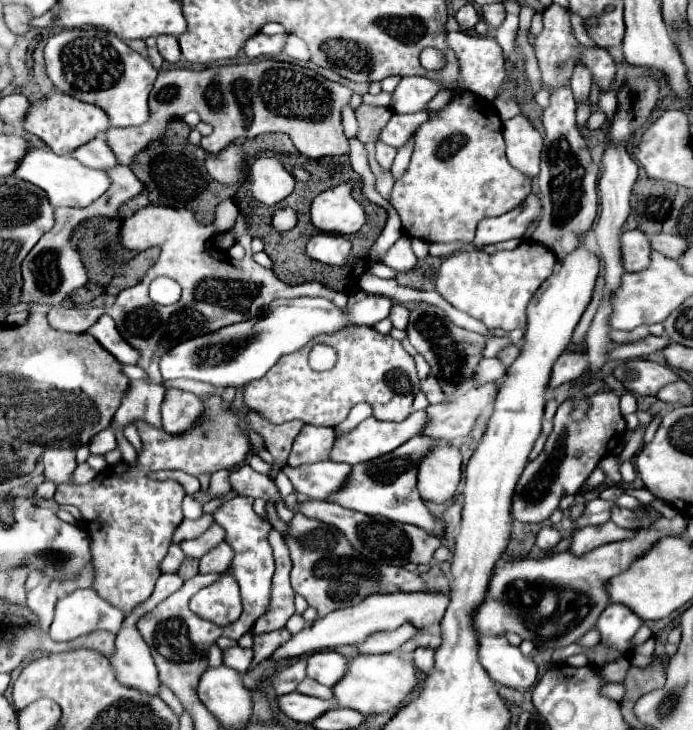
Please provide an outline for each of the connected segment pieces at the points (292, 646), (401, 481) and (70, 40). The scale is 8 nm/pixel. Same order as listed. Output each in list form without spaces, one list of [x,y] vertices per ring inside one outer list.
[[[392,593],[392,595],[370,595],[358,605],[336,609],[334,613],[328,613],[326,617],[318,619],[316,623],[308,625],[300,633],[292,635],[288,643],[282,645],[282,649],[276,649],[276,653],[270,655],[270,661],[288,661],[302,655],[310,655],[324,649],[334,649],[340,645],[360,645],[366,637],[370,637],[376,631],[392,631],[404,623],[412,623],[418,629],[428,631],[432,625],[438,625],[444,617],[444,611],[448,607],[448,595],[444,593]]]
[[[416,435],[410,441],[406,441],[404,445],[400,445],[398,449],[394,449],[392,453],[378,457],[374,461],[366,461],[366,463],[358,463],[352,469],[350,479],[346,481],[346,485],[334,493],[330,497],[330,501],[366,513],[366,515],[380,515],[380,517],[388,517],[392,521],[400,521],[400,523],[412,523],[418,525],[422,529],[426,529],[432,535],[444,535],[442,527],[436,523],[436,519],[432,517],[432,513],[426,509],[424,501],[418,495],[416,489],[416,473],[418,473],[418,465],[422,461],[422,457],[426,457],[426,453],[434,447],[440,445],[440,439],[432,439],[426,435]]]
[[[98,27],[60,29],[48,39],[44,55],[48,77],[56,89],[104,109],[112,127],[132,127],[148,121],[148,95],[158,71],[146,57],[132,51],[116,33]]]

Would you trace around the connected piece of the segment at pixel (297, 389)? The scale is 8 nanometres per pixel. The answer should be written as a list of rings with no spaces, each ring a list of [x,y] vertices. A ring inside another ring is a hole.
[[[350,325],[350,329],[322,335],[322,343],[338,351],[338,363],[330,371],[312,371],[308,367],[308,353],[317,343],[315,338],[298,353],[280,357],[278,365],[274,365],[266,377],[246,385],[244,405],[258,411],[272,423],[300,419],[304,423],[324,427],[340,425],[356,403],[368,403],[378,421],[398,423],[410,415],[412,401],[420,391],[420,379],[412,357],[404,351],[400,341],[390,335],[382,335],[372,327]]]

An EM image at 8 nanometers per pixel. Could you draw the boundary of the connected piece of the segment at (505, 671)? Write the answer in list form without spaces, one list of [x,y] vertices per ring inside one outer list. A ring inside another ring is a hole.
[[[480,637],[480,663],[486,673],[500,685],[526,691],[536,683],[538,665],[520,653],[506,637]]]

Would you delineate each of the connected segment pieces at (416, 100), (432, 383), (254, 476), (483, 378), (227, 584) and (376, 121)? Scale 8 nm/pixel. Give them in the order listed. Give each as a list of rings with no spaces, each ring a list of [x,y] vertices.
[[[404,77],[392,95],[391,107],[398,113],[424,111],[428,101],[438,93],[438,83],[424,77]]]
[[[428,375],[428,377],[422,381],[422,393],[426,395],[426,399],[428,399],[430,403],[442,403],[442,401],[448,399],[448,397],[442,393],[438,381],[436,381],[432,375]]]
[[[242,465],[234,469],[230,473],[230,483],[232,483],[232,489],[238,491],[238,495],[246,495],[252,499],[260,497],[266,503],[274,503],[274,505],[282,501],[282,495],[274,485],[274,481],[262,473],[256,473],[250,465]]]
[[[482,359],[476,373],[474,373],[474,379],[478,385],[482,383],[488,383],[488,381],[502,381],[506,377],[506,365],[500,361],[500,359]]]
[[[232,573],[220,575],[218,581],[200,589],[192,601],[190,609],[220,627],[234,623],[242,613],[242,599],[238,591],[238,583]]]
[[[360,105],[356,119],[360,123],[358,139],[362,143],[376,143],[380,137],[380,131],[386,127],[390,117],[394,115],[392,109],[386,107],[370,107],[370,105]]]

